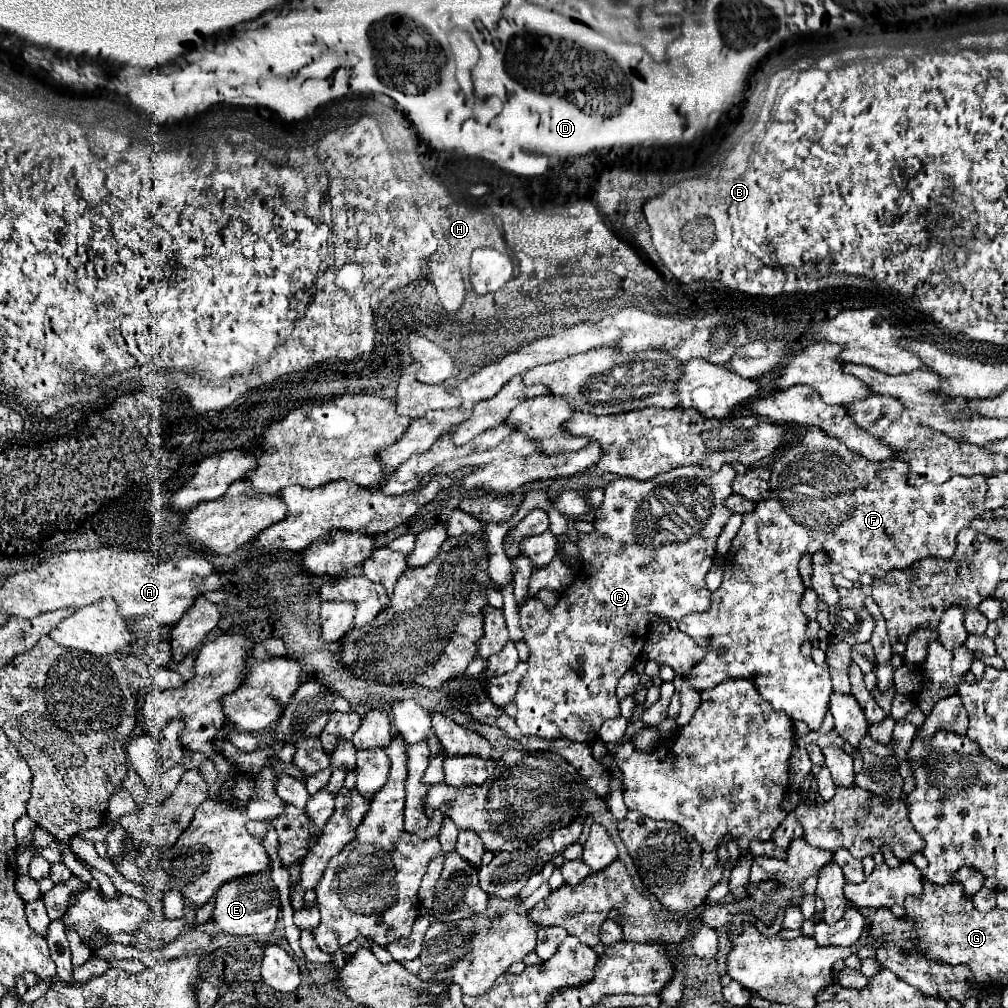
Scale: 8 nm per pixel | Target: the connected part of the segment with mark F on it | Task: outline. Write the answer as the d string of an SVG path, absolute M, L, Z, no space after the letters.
M808 426L802 432L802 438L796 446L788 448L772 466L772 476L770 476L770 496L766 500L756 502L754 512L742 514L742 526L740 532L736 534L736 538L732 540L732 548L728 550L726 558L724 558L724 580L722 586L718 590L712 592L712 608L700 614L688 614L686 618L682 618L678 622L678 628L686 634L690 634L690 638L694 638L694 642L698 642L698 646L702 646L702 650L706 652L706 656L684 676L688 686L702 692L702 690L710 690L714 686L718 686L724 680L730 678L746 678L752 680L756 690L760 692L760 696L764 696L774 710L784 710L792 720L802 720L810 726L810 730L818 730L824 722L824 714L828 708L828 700L832 694L832 682L830 682L830 670L828 664L814 664L812 658L804 658L800 652L802 642L806 640L806 622L808 618L804 616L804 612L800 610L800 596L804 592L804 584L798 572L798 560L802 556L802 552L806 550L806 546L810 544L810 540L818 540L826 546L826 552L832 556L832 560L836 564L840 564L842 568L854 568L860 574L866 572L872 578L882 578L884 574L888 574L890 570L904 570L910 568L914 562L922 560L922 558L952 558L954 550L956 550L956 536L962 528L970 526L970 520L974 516L980 516L986 512L984 506L984 496L986 496L986 478L984 476L954 476L944 484L926 484L926 486L910 486L906 482L906 466L902 466L902 462L898 462L896 458L888 458L888 460L880 460L880 462L872 462L862 458L860 454L854 454L850 450L846 450L846 446L842 446L842 442L838 442L838 438L830 438L828 434L822 434L822 430Z

